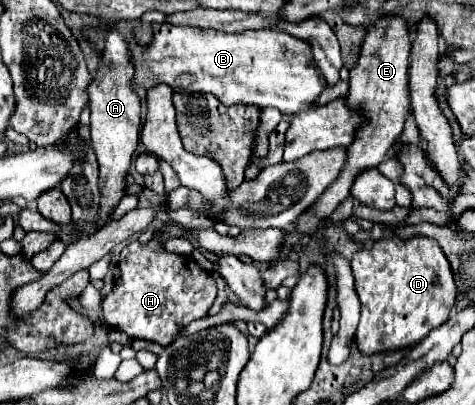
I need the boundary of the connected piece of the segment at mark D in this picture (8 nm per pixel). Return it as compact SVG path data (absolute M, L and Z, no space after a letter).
M389 236L383 240L375 240L369 250L361 248L353 254L351 266L355 276L355 290L361 300L361 320L355 340L363 354L371 356L375 352L415 346L433 328L447 322L449 310L457 298L457 286L453 280L451 264L443 254L441 246L437 246L437 240L425 236L413 236L409 240L403 240L399 236Z

